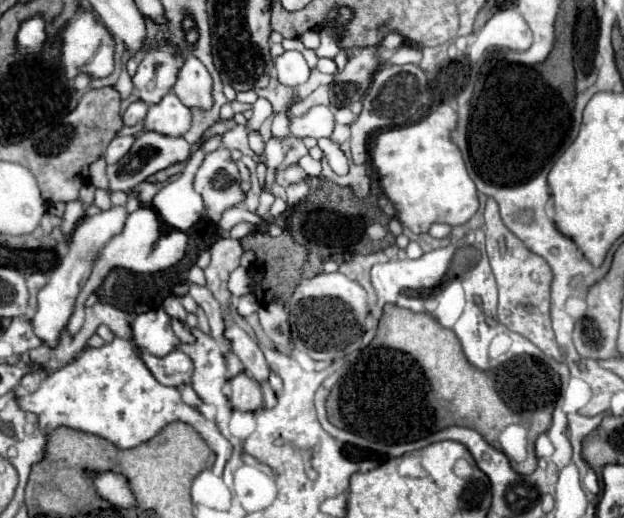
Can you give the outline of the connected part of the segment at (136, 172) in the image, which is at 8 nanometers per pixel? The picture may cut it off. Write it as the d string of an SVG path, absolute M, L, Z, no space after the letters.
M141 133L137 137L137 141L133 143L131 151L117 161L115 165L107 165L107 177L109 177L109 191L133 191L139 183L147 181L151 175L155 175L157 171L179 163L179 161L187 161L191 145L181 139L181 137L165 137L159 133Z

